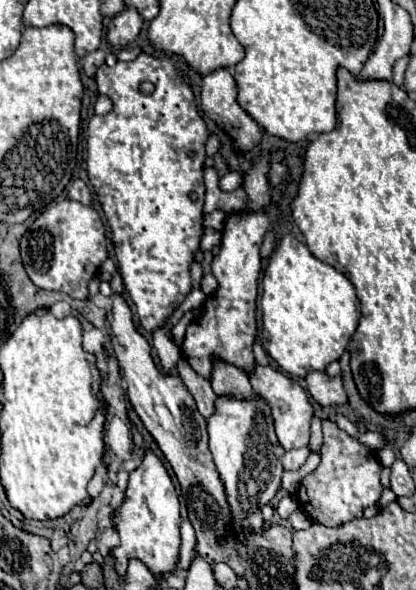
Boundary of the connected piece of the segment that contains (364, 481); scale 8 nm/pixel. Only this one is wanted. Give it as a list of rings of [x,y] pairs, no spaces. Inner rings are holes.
[[[323,420],[321,464],[317,466],[317,470],[313,470],[301,480],[297,492],[299,504],[313,522],[331,528],[343,526],[349,520],[361,518],[363,510],[381,498],[383,486],[379,482],[379,474],[381,464],[369,446],[339,430],[333,422]]]

